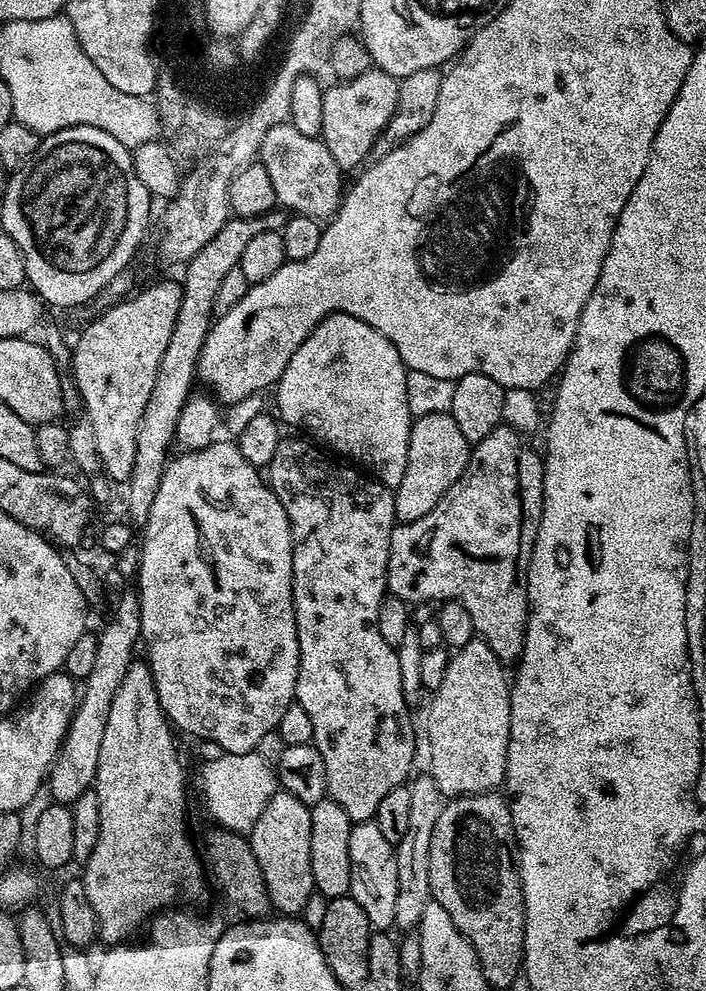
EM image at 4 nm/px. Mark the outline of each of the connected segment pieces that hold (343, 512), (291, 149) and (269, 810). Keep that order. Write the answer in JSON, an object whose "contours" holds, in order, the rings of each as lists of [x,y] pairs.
{"contours":[[[[281,439],[278,450],[274,450],[274,458],[266,469],[266,479],[272,485],[278,502],[282,502],[282,506],[286,510],[286,518],[292,524],[292,605],[296,611],[296,629],[298,630],[298,646],[300,647],[300,669],[296,683],[295,703],[300,704],[302,710],[306,710],[306,714],[310,714],[310,722],[314,726],[312,743],[316,745],[318,754],[322,754],[322,762],[324,763],[324,777],[328,787],[327,799],[338,802],[338,806],[342,806],[342,810],[346,810],[350,819],[359,822],[373,819],[378,810],[378,802],[382,802],[382,798],[386,798],[386,794],[390,794],[390,790],[394,790],[399,784],[403,784],[409,779],[408,771],[411,770],[412,759],[416,756],[416,732],[412,729],[412,716],[408,713],[410,705],[402,692],[402,679],[399,673],[396,649],[390,647],[386,638],[382,638],[382,634],[378,634],[378,606],[385,598],[388,579],[390,534],[398,523],[396,497],[393,489],[387,488],[371,475],[365,474],[347,463],[337,462],[327,451],[321,450],[315,443],[309,442],[307,439],[304,440]]],[[[291,122],[276,125],[262,141],[258,162],[270,176],[281,209],[297,216],[311,216],[319,222],[335,216],[346,184],[340,181],[342,170],[323,139],[294,130]]],[[[278,790],[270,798],[270,802],[266,802],[262,814],[258,814],[258,822],[254,822],[250,833],[254,858],[258,858],[258,866],[262,866],[262,878],[266,878],[266,890],[270,894],[270,902],[277,913],[285,916],[295,917],[297,914],[303,913],[306,902],[314,891],[310,870],[311,813],[311,807],[298,802],[298,798],[294,798],[294,794]]]]}

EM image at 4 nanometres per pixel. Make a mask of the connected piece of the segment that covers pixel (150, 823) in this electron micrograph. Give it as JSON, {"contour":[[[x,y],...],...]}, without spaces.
{"contour":[[[144,662],[132,663],[132,665],[126,670],[126,678],[122,678],[122,682],[118,686],[118,694],[114,694],[114,702],[110,702],[110,718],[106,718],[106,731],[104,731],[102,734],[102,750],[98,754],[98,770],[96,771],[96,782],[94,785],[94,790],[98,794],[98,842],[94,845],[94,854],[90,854],[88,861],[82,865],[82,872],[84,872],[82,873],[82,879],[84,881],[84,885],[86,886],[86,898],[90,898],[90,906],[94,906],[94,914],[98,918],[98,936],[101,941],[104,939],[106,942],[105,945],[108,946],[115,946],[131,941],[133,937],[135,937],[132,935],[134,935],[135,932],[143,926],[144,919],[146,919],[146,924],[146,921],[153,914],[159,913],[161,910],[168,910],[173,906],[179,905],[176,904],[179,902],[179,900],[194,899],[195,896],[198,895],[199,892],[204,888],[204,876],[202,873],[200,873],[200,864],[202,868],[202,860],[201,857],[200,860],[198,857],[196,857],[196,848],[194,845],[192,845],[191,838],[188,837],[188,796],[186,793],[184,793],[184,768],[182,765],[180,765],[180,756],[178,753],[176,753],[176,744],[174,741],[172,741],[172,736],[174,737],[173,729],[170,727],[168,717],[164,715],[162,706],[158,702],[158,694],[156,693],[156,683],[152,677],[152,669],[149,668],[147,663]]]}

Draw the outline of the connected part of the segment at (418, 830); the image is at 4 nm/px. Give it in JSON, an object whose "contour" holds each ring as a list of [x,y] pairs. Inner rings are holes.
{"contour":[[[424,772],[415,781],[411,781],[409,828],[406,830],[406,838],[402,838],[400,844],[395,845],[398,858],[398,899],[394,905],[395,927],[401,930],[412,930],[419,925],[422,918],[422,910],[432,900],[430,890],[430,837],[434,834],[434,823],[444,805],[444,797],[438,790],[429,773]]]}

